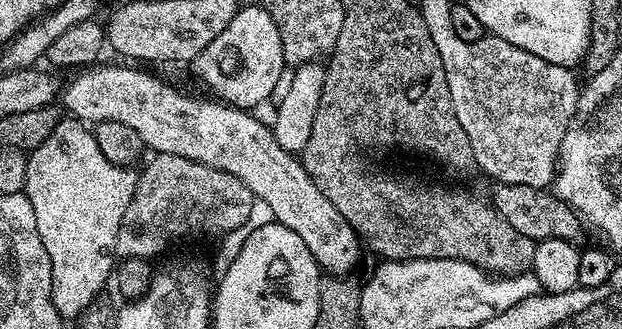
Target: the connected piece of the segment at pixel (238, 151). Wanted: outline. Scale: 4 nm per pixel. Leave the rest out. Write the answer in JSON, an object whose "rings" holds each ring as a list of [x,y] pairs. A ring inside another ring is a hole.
{"rings":[[[94,65],[88,69],[81,69],[76,72],[77,75],[69,84],[64,84],[63,90],[60,92],[59,99],[63,104],[64,110],[68,112],[72,118],[86,124],[96,125],[103,120],[107,121],[119,121],[123,125],[127,125],[130,129],[135,129],[135,133],[139,133],[139,137],[144,141],[146,148],[150,152],[162,155],[163,153],[171,153],[172,155],[179,155],[181,157],[187,157],[195,161],[196,163],[202,163],[208,167],[214,167],[220,171],[226,171],[231,173],[235,177],[239,177],[239,181],[243,181],[247,185],[247,189],[251,189],[251,193],[258,199],[267,201],[267,205],[271,205],[271,213],[274,220],[278,223],[282,223],[287,229],[291,229],[295,233],[299,233],[299,237],[303,237],[303,245],[307,245],[307,249],[311,249],[311,253],[315,257],[317,266],[324,269],[326,272],[352,272],[353,266],[361,259],[361,247],[363,248],[362,240],[359,238],[357,231],[354,230],[352,224],[343,217],[343,213],[339,213],[339,209],[335,209],[335,205],[331,205],[331,201],[327,201],[327,197],[323,197],[323,193],[315,185],[315,181],[311,181],[311,177],[305,172],[305,167],[301,164],[300,158],[292,151],[285,151],[283,145],[279,145],[277,139],[273,138],[273,133],[268,122],[260,123],[256,119],[256,114],[250,113],[248,110],[239,107],[230,107],[229,104],[220,101],[214,101],[209,99],[192,99],[189,95],[184,95],[177,87],[172,87],[169,83],[164,83],[157,75],[152,75],[152,70],[141,69],[145,71],[139,71],[138,66],[125,65],[129,67],[101,67],[102,65]]]}

